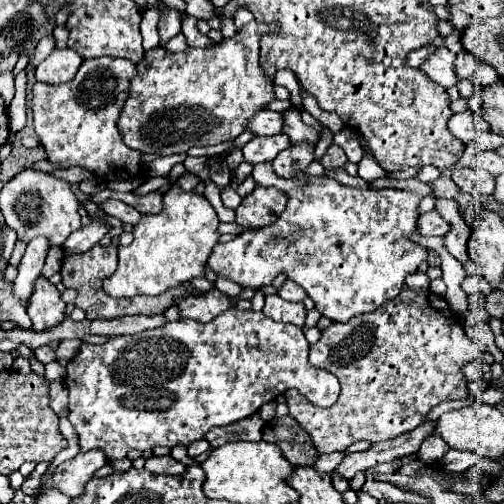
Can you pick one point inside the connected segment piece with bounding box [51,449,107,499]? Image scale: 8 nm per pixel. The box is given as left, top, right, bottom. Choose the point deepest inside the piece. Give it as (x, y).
(69, 477)

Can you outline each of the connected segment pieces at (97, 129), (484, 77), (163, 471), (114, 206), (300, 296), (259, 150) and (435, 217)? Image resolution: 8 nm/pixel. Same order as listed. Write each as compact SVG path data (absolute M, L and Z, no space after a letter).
M99 57L99 59L87 59L79 67L77 75L67 85L47 85L47 83L35 83L33 85L33 125L39 141L43 143L47 151L47 159L53 163L59 163L61 167L85 167L97 177L111 179L129 179L137 175L139 171L139 159L141 153L135 149L129 149L123 145L121 135L117 131L117 119L123 109L123 103L129 97L129 83L135 77L135 65L127 59L117 57Z
M477 63L477 71L475 71L475 75L471 79L473 79L477 89L483 89L483 87L493 85L499 77L497 77L495 69L491 69L487 63Z
M163 455L163 457L147 457L145 459L145 469L157 475L179 475L185 471L185 465L175 461L171 455Z
M107 199L107 201L103 201L103 203L101 203L101 209L103 209L107 215L117 217L117 219L121 219L123 223L131 223L131 225L135 225L135 223L139 221L139 217L141 217L141 213L139 213L137 209L129 207L129 205L123 203L123 201L117 201L117 199Z
M287 279L281 287L279 287L279 297L281 299L285 299L285 301L303 301L305 297L307 297L307 293L295 283L295 281L291 281L291 279Z
M277 133L271 137L253 137L241 151L247 163L267 163L277 157L279 151L287 149L291 145L289 137L285 133Z
M429 211L429 213L423 213L419 217L417 231L425 237L443 237L449 231L449 223L437 211Z

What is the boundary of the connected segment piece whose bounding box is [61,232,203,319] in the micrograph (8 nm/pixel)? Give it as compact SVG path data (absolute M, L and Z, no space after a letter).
M123 232L119 237L119 244L95 245L91 247L87 253L83 255L71 255L69 259L63 259L63 267L61 267L61 275L63 275L63 285L69 289L77 291L77 299L75 299L75 307L83 309L87 319L115 319L115 317L123 317L123 315L161 315L165 313L177 299L185 299L187 295L203 295L201 291L193 289L189 281L185 281L183 285L177 285L175 289L167 289L167 293L156 297L135 296L132 298L116 298L109 297L103 291L103 281L107 277L111 277L115 273L118 265L118 248L127 246L133 241L133 234Z

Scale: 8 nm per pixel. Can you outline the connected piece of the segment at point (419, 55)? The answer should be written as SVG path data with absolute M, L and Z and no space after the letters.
M432 45L416 49L406 57L406 64L413 68L419 68L419 65L421 65L433 51L435 51L435 48Z

